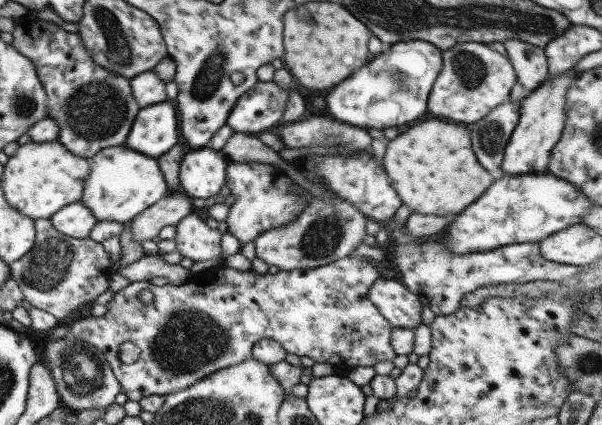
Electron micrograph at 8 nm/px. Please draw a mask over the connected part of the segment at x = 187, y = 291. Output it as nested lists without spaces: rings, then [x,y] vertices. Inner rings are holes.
[[[357,256],[343,257],[325,264],[324,266],[305,268],[304,270],[279,270],[275,274],[254,274],[250,269],[245,271],[237,271],[227,266],[218,265],[215,273],[207,273],[201,277],[201,281],[191,281],[183,284],[164,284],[161,286],[153,285],[148,281],[129,282],[118,292],[111,296],[109,301],[104,307],[106,312],[101,317],[89,316],[81,320],[76,320],[70,325],[68,335],[76,339],[80,339],[89,343],[92,347],[96,347],[103,352],[107,363],[110,365],[111,371],[115,379],[119,382],[120,392],[126,395],[127,399],[131,401],[139,401],[145,396],[166,396],[174,391],[185,389],[192,386],[194,383],[201,381],[204,377],[211,375],[214,371],[231,367],[236,363],[241,363],[246,359],[252,357],[251,348],[256,341],[260,339],[272,339],[279,343],[279,345],[286,351],[286,353],[293,353],[297,357],[310,357],[314,363],[325,363],[331,366],[337,364],[347,365],[350,368],[355,366],[359,367],[372,367],[378,361],[392,361],[394,356],[393,348],[390,344],[390,331],[392,325],[379,314],[379,311],[369,302],[368,287],[380,277],[380,267],[375,263],[361,260]],[[149,289],[153,294],[152,301],[149,305],[141,304],[137,300],[137,293]],[[121,343],[133,343],[135,347],[139,347],[139,355],[136,361],[132,364],[125,364],[119,359],[119,345]]]

